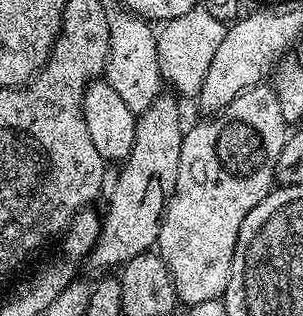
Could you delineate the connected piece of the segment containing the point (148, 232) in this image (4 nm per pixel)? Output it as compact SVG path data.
M161 94L145 112L136 117L134 146L119 165L120 177L112 188L108 209L103 209L100 233L86 257L86 264L92 268L112 270L112 267L123 266L136 256L157 247L164 211L168 209L168 199L174 194L178 182L178 162L185 134L185 129L180 128L177 97L169 95Z

